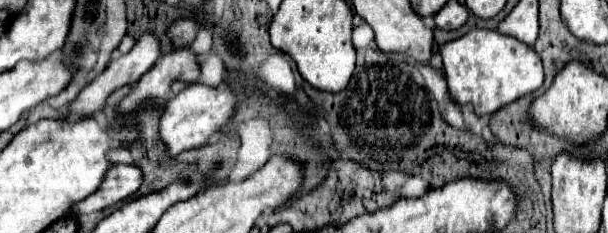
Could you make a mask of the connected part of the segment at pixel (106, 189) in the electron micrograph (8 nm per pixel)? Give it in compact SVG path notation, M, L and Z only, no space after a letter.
M113 165L105 173L99 189L93 195L85 197L81 203L75 203L69 209L69 215L81 217L81 215L89 215L93 211L111 207L111 205L123 201L125 197L133 195L139 189L141 181L143 181L141 169L137 169L135 165Z

